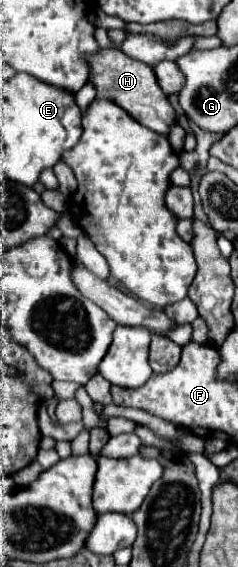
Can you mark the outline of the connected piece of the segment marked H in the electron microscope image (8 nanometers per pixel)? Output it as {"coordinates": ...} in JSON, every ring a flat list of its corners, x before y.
{"coordinates":[[117,47,99,49,97,55,89,57,89,63,91,63,91,81,97,87,97,97,113,99,141,125,145,125,161,135,169,135,171,127,177,123,177,113,171,107,171,103,167,101,165,93,161,93,157,77,153,75,153,67,127,57]]}

